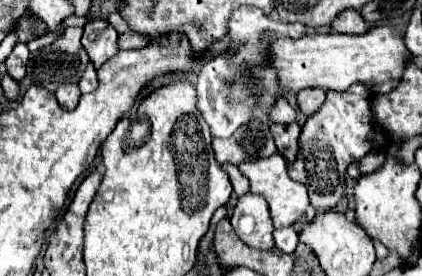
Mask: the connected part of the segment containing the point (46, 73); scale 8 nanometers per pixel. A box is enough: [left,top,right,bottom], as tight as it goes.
[28,27,90,91]

